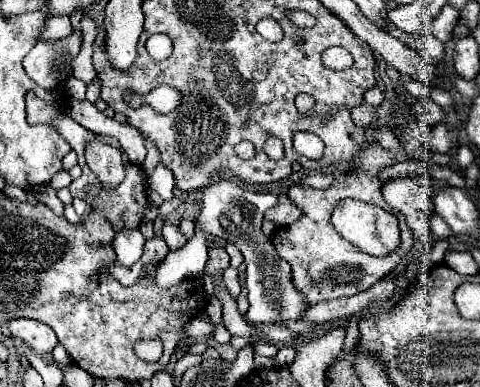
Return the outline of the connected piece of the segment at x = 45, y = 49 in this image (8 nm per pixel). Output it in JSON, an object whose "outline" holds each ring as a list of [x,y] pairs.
{"outline":[[[79,31],[59,41],[39,41],[23,59],[23,67],[37,85],[53,89],[57,87],[57,65],[63,65],[65,57],[75,57],[81,43],[83,35]]]}

